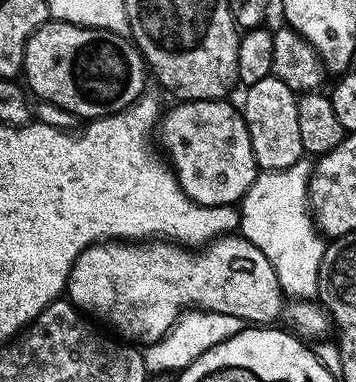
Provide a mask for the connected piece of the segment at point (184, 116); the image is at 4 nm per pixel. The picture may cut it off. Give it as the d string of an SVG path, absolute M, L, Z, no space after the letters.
M228 100L181 101L158 123L158 142L172 173L186 196L200 206L231 207L239 203L258 173L243 113L230 103Z

